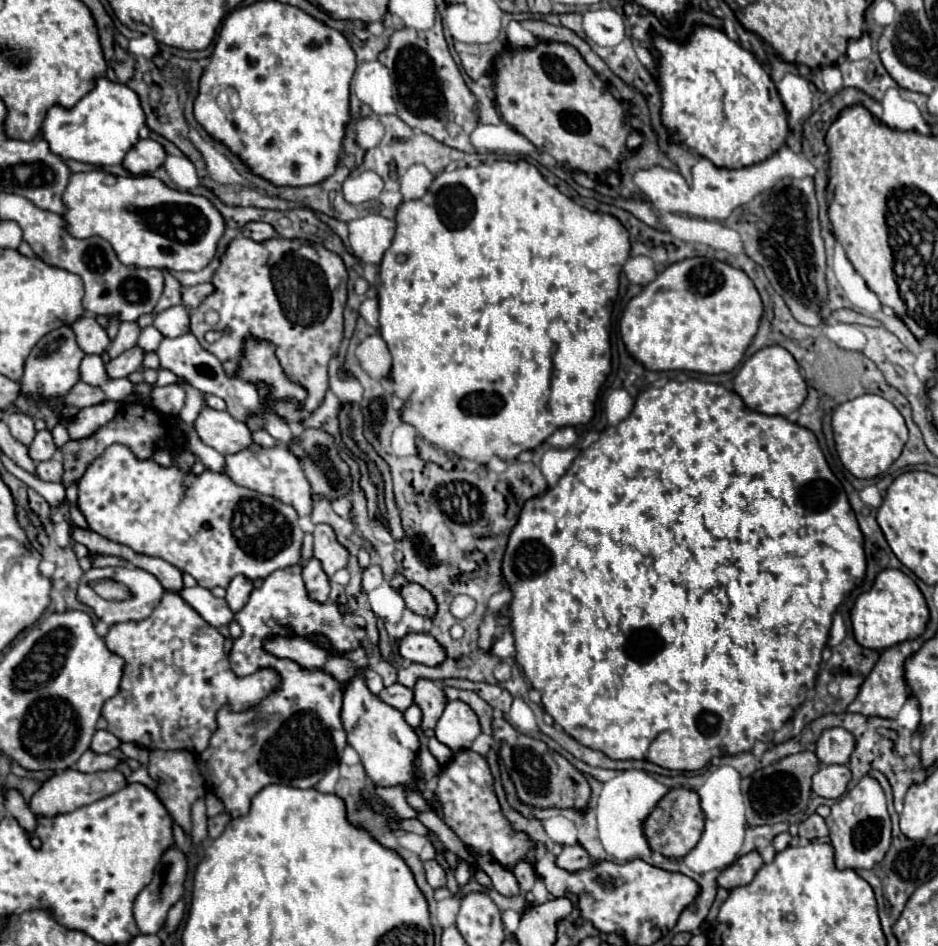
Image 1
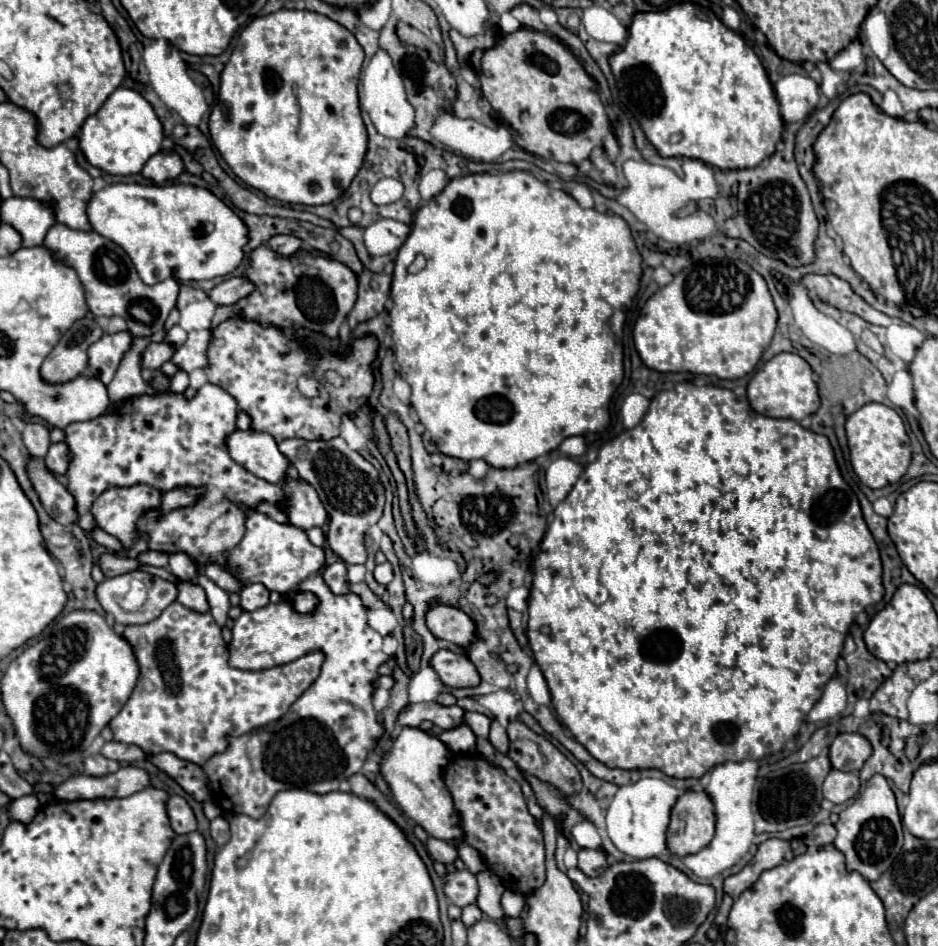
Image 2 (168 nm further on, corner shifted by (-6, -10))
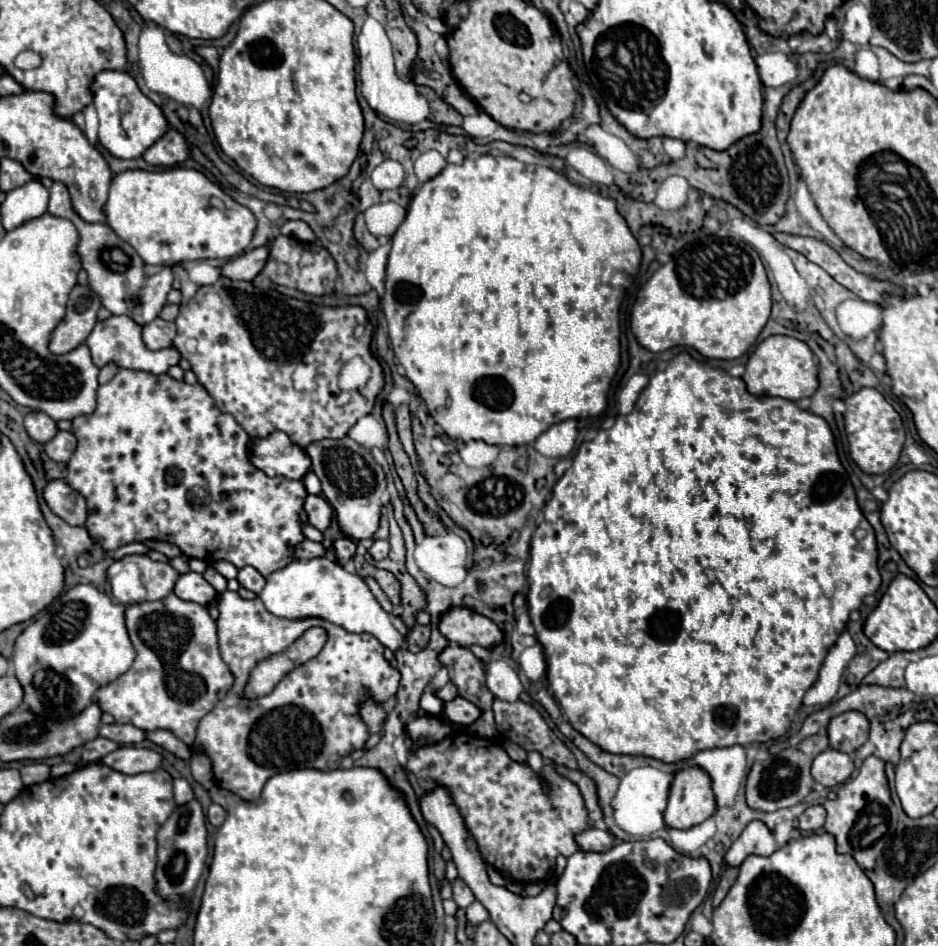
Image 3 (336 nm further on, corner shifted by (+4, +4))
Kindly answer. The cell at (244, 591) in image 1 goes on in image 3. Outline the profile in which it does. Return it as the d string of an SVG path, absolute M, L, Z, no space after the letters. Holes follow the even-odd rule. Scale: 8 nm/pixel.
M253 566L241 568L239 574L237 574L237 580L239 580L239 584L243 588L247 588L247 590L251 590L255 594L259 594L263 590L263 586L265 586L265 578Z

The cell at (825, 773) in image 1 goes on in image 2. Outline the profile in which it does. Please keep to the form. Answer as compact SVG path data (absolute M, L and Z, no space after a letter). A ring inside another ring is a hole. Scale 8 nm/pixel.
M831 770L823 782L823 796L833 804L843 804L859 792L859 774Z

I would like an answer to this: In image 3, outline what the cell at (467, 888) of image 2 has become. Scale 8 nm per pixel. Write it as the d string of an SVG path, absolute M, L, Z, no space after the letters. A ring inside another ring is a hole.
M461 878L453 880L453 900L455 900L457 906L461 906L461 908L467 908L467 906L475 900L475 896L471 894L471 888L469 888Z

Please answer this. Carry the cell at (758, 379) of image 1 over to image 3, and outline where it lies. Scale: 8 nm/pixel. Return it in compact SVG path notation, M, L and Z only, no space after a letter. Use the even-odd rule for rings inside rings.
M769 336L765 338L755 352L749 356L745 366L743 380L747 390L755 396L779 396L787 400L801 400L809 398L817 390L817 364L813 362L813 352L801 340L791 336Z

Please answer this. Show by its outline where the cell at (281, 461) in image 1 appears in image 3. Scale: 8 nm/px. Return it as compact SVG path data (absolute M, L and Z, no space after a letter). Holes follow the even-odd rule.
M307 494L305 504L303 504L311 526L325 530L333 518L333 510L329 506L329 502L323 496L315 496L315 494Z

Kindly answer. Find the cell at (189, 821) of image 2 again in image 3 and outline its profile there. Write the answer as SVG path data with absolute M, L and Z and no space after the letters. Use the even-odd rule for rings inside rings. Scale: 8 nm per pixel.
M177 778L173 782L173 794L175 794L175 802L179 806L187 804L189 800L193 800L193 790L191 790L191 786L189 786L189 782L185 778Z

